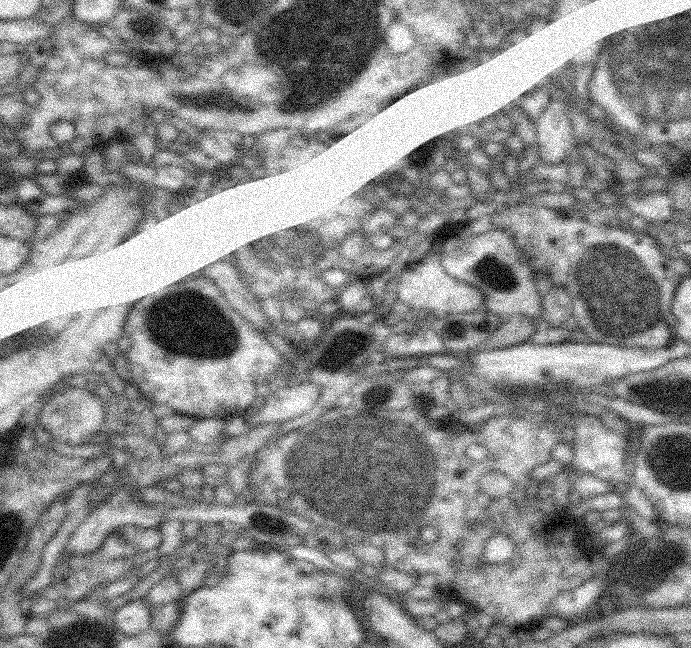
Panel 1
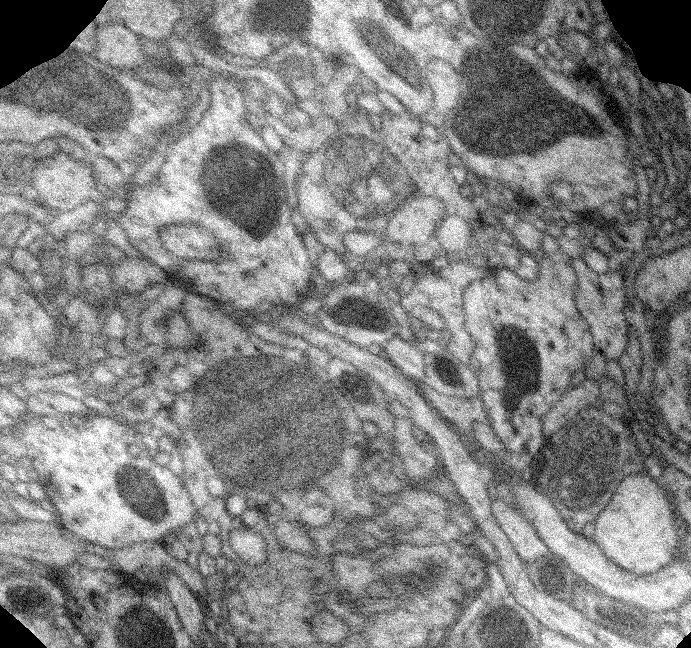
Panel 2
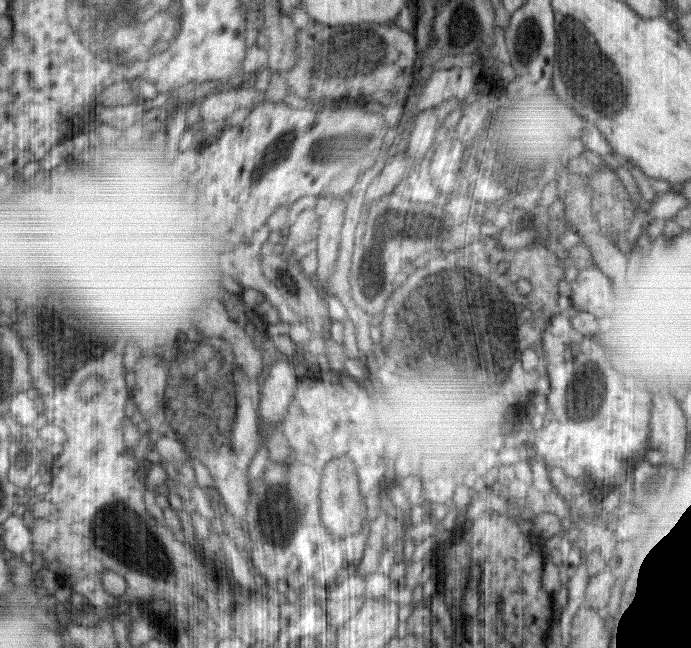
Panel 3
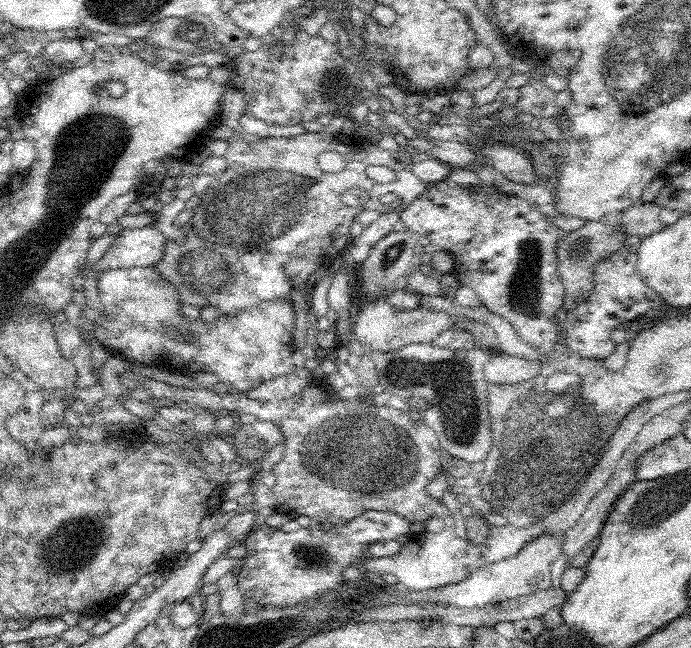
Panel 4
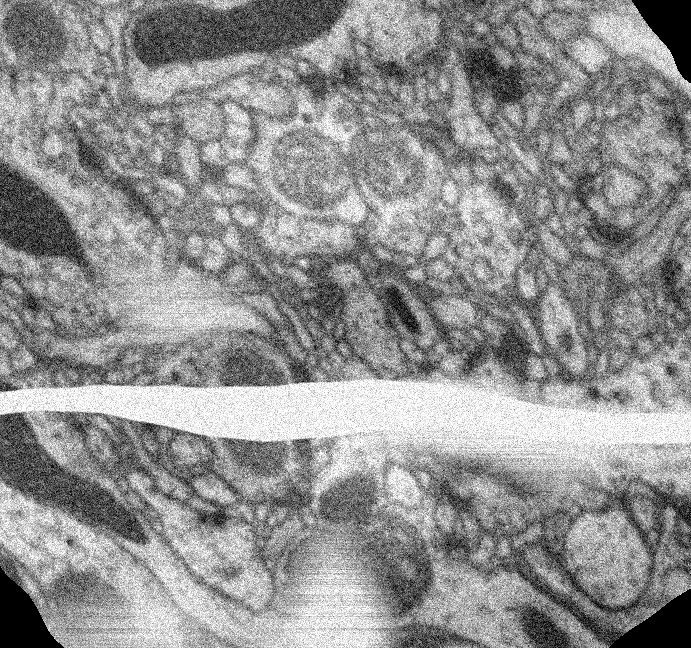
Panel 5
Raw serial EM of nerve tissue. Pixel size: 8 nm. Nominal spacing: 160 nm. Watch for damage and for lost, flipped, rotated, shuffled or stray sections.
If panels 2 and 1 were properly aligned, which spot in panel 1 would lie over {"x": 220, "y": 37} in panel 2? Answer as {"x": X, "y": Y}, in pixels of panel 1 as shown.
{"x": 66, "y": 182}

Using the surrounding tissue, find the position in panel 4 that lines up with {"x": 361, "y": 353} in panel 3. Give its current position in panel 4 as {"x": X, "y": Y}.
{"x": 323, "y": 372}

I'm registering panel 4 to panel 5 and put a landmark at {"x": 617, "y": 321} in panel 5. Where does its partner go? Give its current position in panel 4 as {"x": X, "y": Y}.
{"x": 527, "y": 119}

